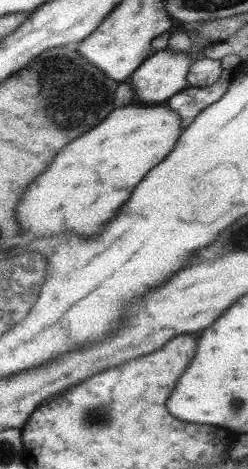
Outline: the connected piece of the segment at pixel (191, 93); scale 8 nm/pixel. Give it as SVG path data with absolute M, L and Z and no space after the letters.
M225 69L213 84L203 88L187 86L177 94L170 96L163 104L180 116L180 125L183 130L202 108L219 100L219 97L225 92L230 78L231 69Z

